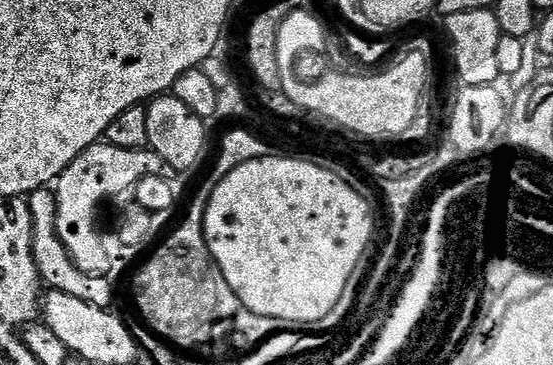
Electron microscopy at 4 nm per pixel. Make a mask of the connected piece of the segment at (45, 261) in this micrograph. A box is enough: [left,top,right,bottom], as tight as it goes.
[26,187,115,309]

